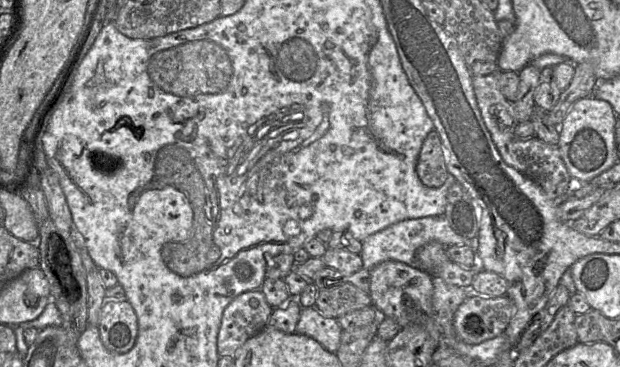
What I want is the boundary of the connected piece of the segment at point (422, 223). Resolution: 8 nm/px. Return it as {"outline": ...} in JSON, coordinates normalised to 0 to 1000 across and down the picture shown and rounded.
{"outline":[[[715,586],[655,597],[610,629],[584,657],[584,684],[579,695],[585,714],[585,730],[595,738],[611,717],[624,708],[671,725],[671,684],[679,670],[697,657],[708,659],[719,673],[724,668],[752,668],[760,673],[768,689],[768,649],[753,651],[737,638]]]}

